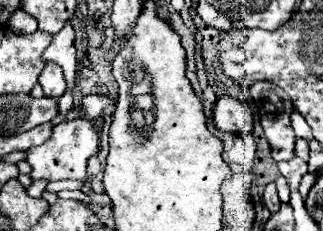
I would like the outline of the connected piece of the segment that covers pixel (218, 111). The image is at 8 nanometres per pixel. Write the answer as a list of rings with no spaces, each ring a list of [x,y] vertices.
[[[222,95],[216,101],[214,125],[220,131],[228,131],[228,133],[252,131],[252,109],[230,95]]]

